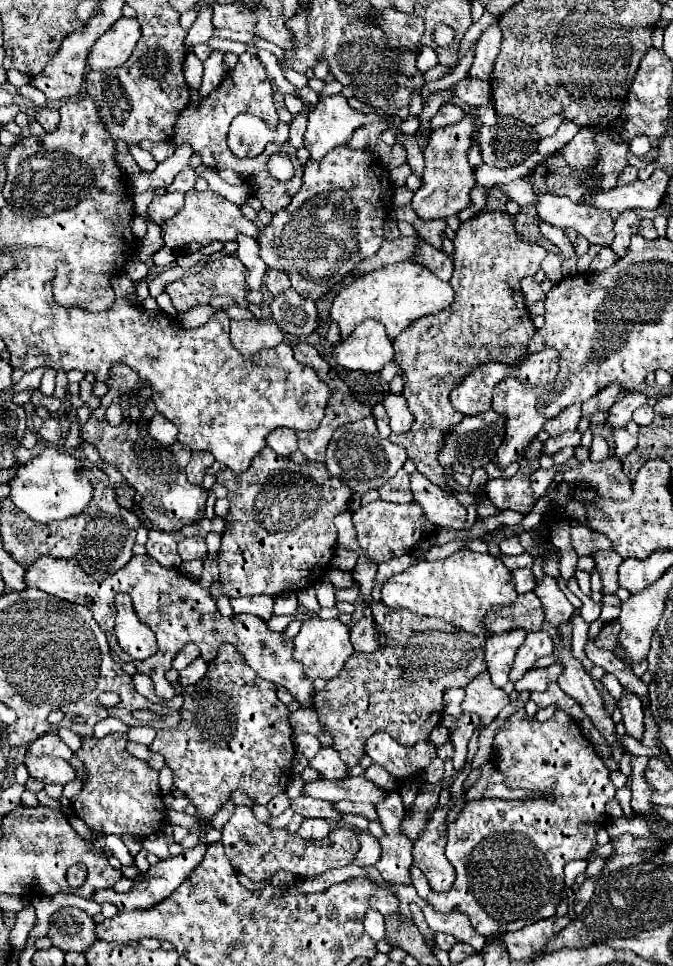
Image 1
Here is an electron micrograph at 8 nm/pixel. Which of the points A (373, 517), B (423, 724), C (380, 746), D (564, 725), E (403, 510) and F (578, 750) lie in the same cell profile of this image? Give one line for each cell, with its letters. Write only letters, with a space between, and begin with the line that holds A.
A E
B
C
D F

